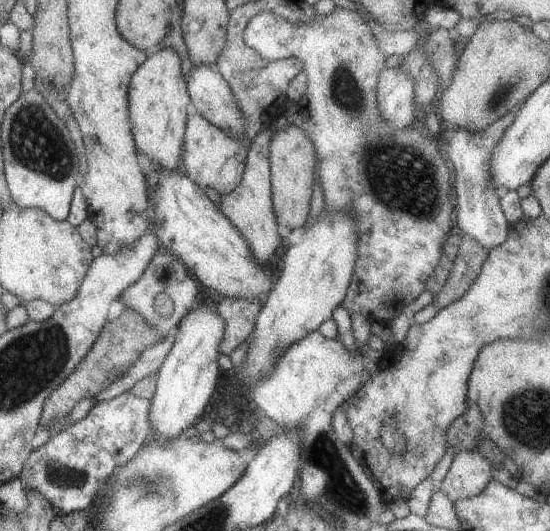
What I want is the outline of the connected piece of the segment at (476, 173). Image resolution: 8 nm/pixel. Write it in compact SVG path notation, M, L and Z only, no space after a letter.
M522 103L483 130L477 130L476 132L464 131L464 129L448 130L450 135L446 139L446 147L448 161L454 168L456 229L458 229L459 233L468 235L468 237L474 239L476 243L488 250L504 243L504 240L508 237L509 226L498 203L500 194L497 193L496 187L492 185L490 175L488 175L488 171L492 167L490 165L490 149L500 141L506 127L510 127L514 115L516 115L516 111L520 109L521 105Z

